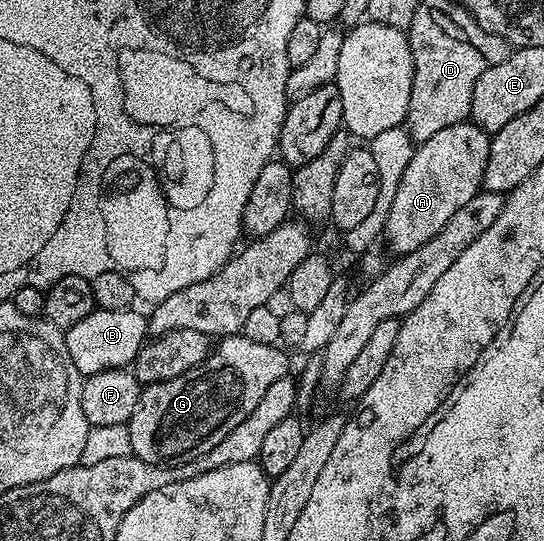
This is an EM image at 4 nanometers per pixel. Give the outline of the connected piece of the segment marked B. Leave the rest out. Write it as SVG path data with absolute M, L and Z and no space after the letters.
M95 308L91 314L84 316L80 324L72 324L69 330L65 331L66 343L68 344L68 356L72 356L72 364L83 376L89 376L96 372L105 370L121 370L129 367L134 357L140 352L140 348L148 338L148 318L145 313L141 314L138 308L129 310L100 310Z

